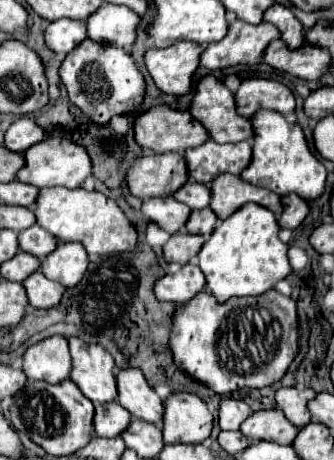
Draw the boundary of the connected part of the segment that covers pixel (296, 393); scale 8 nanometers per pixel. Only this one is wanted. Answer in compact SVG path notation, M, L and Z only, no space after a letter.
M296 386L292 388L280 388L276 390L276 406L284 412L284 416L294 424L294 426L306 426L312 416L306 408L306 402L312 400L316 396L316 392L312 388L304 388L298 390Z

